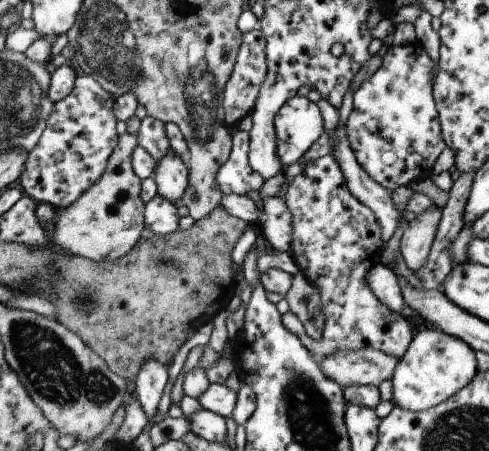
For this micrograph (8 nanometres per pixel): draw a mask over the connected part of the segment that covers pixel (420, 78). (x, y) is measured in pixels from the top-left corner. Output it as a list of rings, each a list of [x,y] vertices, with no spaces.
[[[417,41],[387,48],[377,71],[352,93],[352,109],[344,121],[349,147],[359,167],[383,189],[392,192],[397,186],[432,177],[437,156],[446,148],[432,98],[433,61]]]

